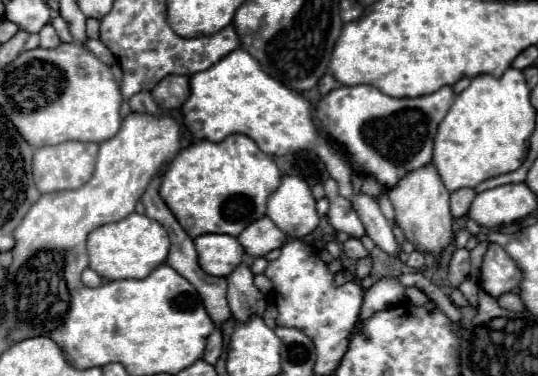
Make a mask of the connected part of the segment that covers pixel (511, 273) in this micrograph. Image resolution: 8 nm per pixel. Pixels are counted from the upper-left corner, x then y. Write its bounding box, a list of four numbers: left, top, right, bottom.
[480,243,522,297]

